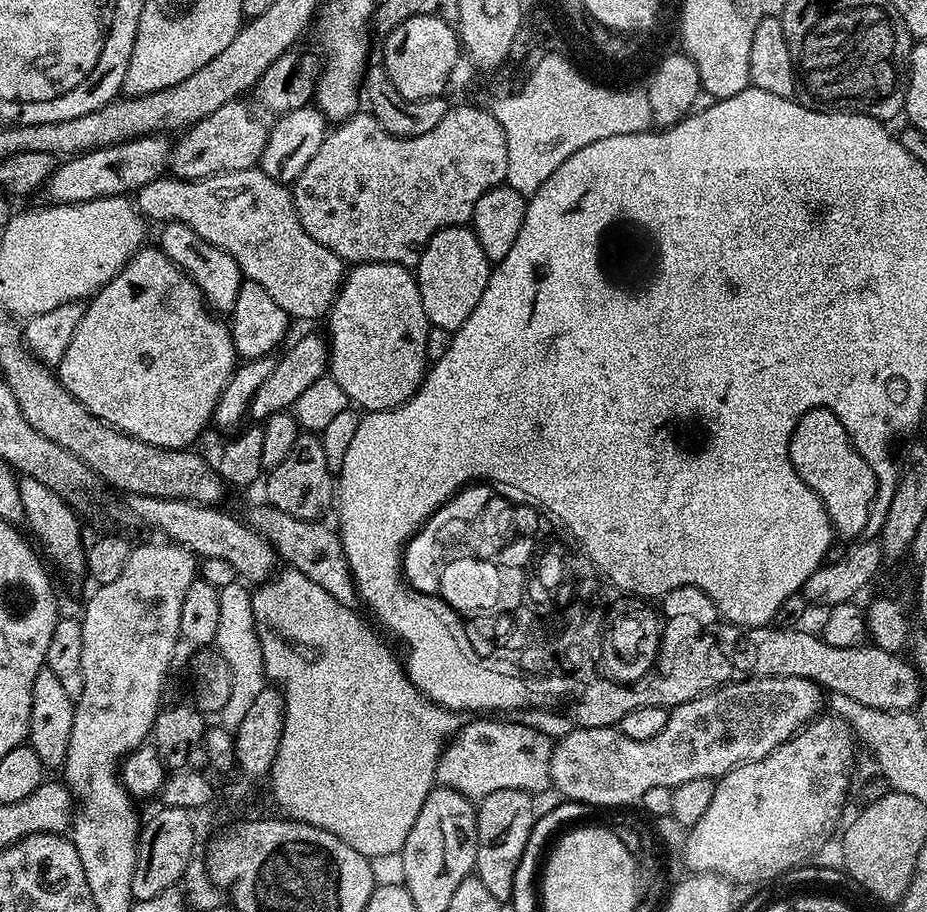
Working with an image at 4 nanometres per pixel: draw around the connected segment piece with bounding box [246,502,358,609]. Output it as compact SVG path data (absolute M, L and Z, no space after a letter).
M267 502L254 505L246 515L246 523L259 536L266 538L266 542L270 542L270 546L276 549L277 557L287 567L306 574L306 578L317 584L321 592L330 594L333 602L345 609L357 607L356 583L346 562L339 531L335 527L327 528L320 520L303 520L282 514L282 510Z

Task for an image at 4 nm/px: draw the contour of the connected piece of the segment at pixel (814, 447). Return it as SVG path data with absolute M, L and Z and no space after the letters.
M829 408L810 409L794 428L788 456L801 483L823 502L824 512L832 523L833 531L849 540L861 537L868 524L872 502L880 489L874 470L859 454L854 456L849 433L837 416Z

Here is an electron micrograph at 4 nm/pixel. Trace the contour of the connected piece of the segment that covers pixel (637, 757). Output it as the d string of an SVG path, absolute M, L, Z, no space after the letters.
M763 676L757 680L738 680L730 684L723 684L720 688L714 688L710 692L704 693L702 696L696 696L693 700L687 700L685 704L676 704L668 713L668 721L666 726L662 726L659 734L654 734L654 738L646 738L645 740L635 740L634 738L626 738L626 734L622 734L619 727L610 728L578 728L573 727L570 734L566 734L566 738L555 741L552 745L552 757L550 758L550 778L552 779L551 787L557 788L561 792L563 799L568 802L578 804L587 804L595 806L601 804L604 808L616 808L619 804L632 804L643 801L646 790L652 789L653 786L666 786L674 789L682 782L690 782L694 778L706 778L707 780L724 776L732 768L738 767L740 764L748 764L751 760L761 760L766 758L766 754L770 754L778 746L782 746L791 736L796 735L809 720L816 719L820 708L820 695L822 689L819 684L815 684L813 680L806 678L778 678L777 676Z

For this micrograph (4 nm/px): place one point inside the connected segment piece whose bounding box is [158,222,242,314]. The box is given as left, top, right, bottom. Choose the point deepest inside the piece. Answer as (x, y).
(217, 277)

